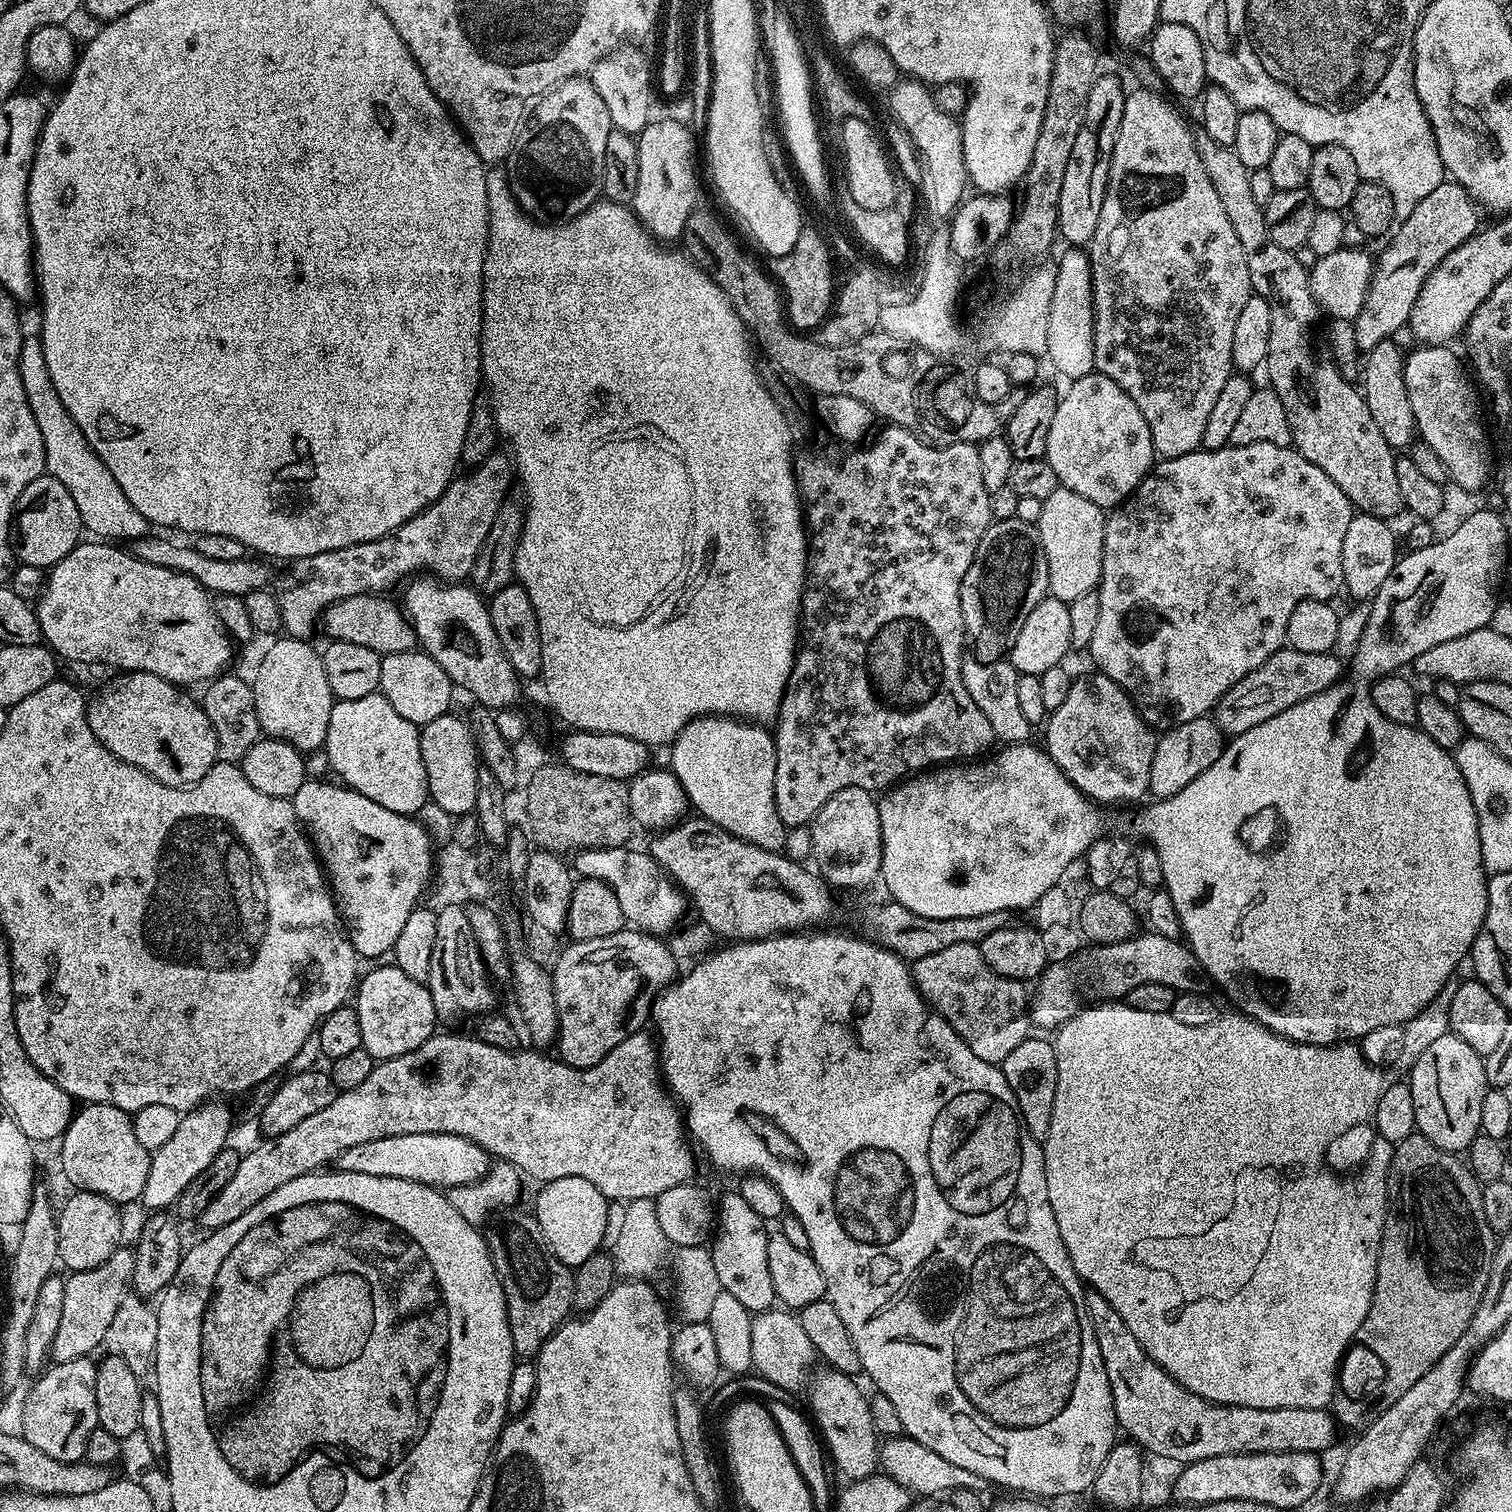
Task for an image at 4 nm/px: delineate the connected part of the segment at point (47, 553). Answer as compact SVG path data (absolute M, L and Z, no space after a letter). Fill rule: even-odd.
M45 474L30 482L26 490L22 490L14 513L14 556L20 564L52 569L81 543L80 532L82 525L78 506L74 506L70 490L66 490L58 478Z

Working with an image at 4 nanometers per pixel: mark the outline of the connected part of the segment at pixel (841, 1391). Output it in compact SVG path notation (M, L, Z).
M817 1371L811 1377L810 1389L812 1388L812 1412L816 1415L814 1424L822 1437L823 1443L826 1445L827 1455L832 1456L833 1462L836 1464L837 1473L843 1479L845 1476L845 1481L865 1480L868 1476L877 1475L880 1463L881 1441L876 1434L874 1418L870 1418L869 1397L867 1395L864 1396L863 1390L856 1385L857 1381L853 1377L841 1372L823 1371L820 1373Z

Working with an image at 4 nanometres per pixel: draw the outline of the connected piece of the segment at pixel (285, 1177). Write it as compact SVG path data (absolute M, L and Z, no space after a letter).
M640 1030L633 1031L621 1044L614 1046L614 1050L610 1050L610 1054L606 1054L602 1058L602 1062L598 1062L592 1068L572 1068L559 1059L553 1058L551 1060L550 1057L546 1056L548 1054L541 1054L536 1050L520 1052L521 1050L490 1046L471 1035L468 1035L468 1037L434 1034L426 1042L422 1042L422 1046L418 1046L418 1050L410 1050L410 1054L402 1054L393 1060L379 1061L370 1070L370 1078L366 1078L366 1082L362 1082L362 1086L358 1086L354 1090L340 1092L334 1098L334 1102L330 1103L330 1106L325 1106L318 1113L311 1114L308 1118L303 1119L292 1130L286 1130L286 1134L275 1137L271 1143L268 1143L272 1145L264 1144L261 1148L254 1149L253 1152L247 1153L245 1151L240 1157L238 1170L234 1170L234 1178L230 1178L230 1182L226 1182L226 1186L222 1186L222 1190L218 1190L218 1194L208 1203L206 1210L200 1213L199 1223L204 1223L205 1229L215 1230L234 1222L234 1218L242 1218L242 1214L246 1214L246 1210L250 1210L250 1206L258 1206L258 1202L262 1202L262 1198L274 1194L274 1190L278 1190L278 1186L286 1186L286 1182L294 1182L294 1178L302 1178L313 1172L321 1171L325 1166L331 1165L338 1159L342 1150L350 1150L350 1146L358 1146L362 1142L374 1142L374 1138L390 1138L402 1134L426 1134L427 1132L454 1134L466 1138L470 1142L474 1142L484 1152L487 1152L489 1157L512 1164L525 1177L532 1172L536 1172L536 1182L557 1180L564 1178L564 1172L576 1172L578 1178L592 1176L592 1180L596 1180L596 1186L604 1196L606 1193L612 1192L612 1201L631 1202L630 1200L638 1200L638 1202L648 1202L648 1192L652 1192L652 1184L648 1184L648 1176L652 1176L652 1172L656 1172L656 1168L660 1168L660 1164L664 1164L664 1160L668 1160L668 1156L664 1156L664 1148L652 1148L652 1144L656 1144L656 1136L664 1136L664 1132L668 1132L668 1128L672 1128L674 1100L666 1091L665 1085L657 1077L656 1081L648 1073L654 1071L655 1068L657 1071L658 1050L654 1045L653 1037L651 1040L650 1037L643 1036L644 1034Z

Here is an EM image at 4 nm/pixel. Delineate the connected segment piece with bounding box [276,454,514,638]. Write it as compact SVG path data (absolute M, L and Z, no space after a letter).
M500 454L491 455L483 464L468 473L469 476L461 475L453 479L435 503L407 520L393 535L365 544L355 544L349 548L339 548L337 552L323 552L295 561L289 567L292 569L285 574L284 581L280 584L281 589L276 592L276 601L282 610L283 631L292 638L311 637L311 632L321 623L322 614L327 612L332 604L346 599L347 596L387 593L387 588L394 587L399 580L407 581L413 574L431 574L444 582L467 581L474 570L476 559L480 557L480 551L488 541L497 516L501 515L506 503L504 495L508 492L508 483L514 480L509 457Z

